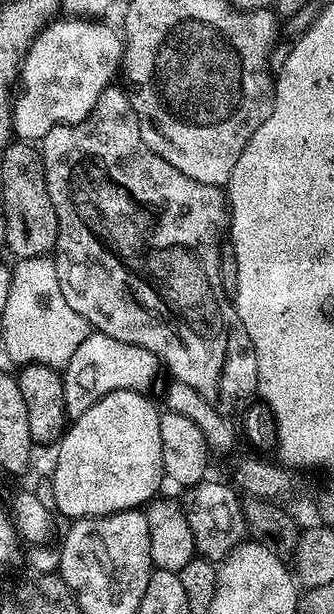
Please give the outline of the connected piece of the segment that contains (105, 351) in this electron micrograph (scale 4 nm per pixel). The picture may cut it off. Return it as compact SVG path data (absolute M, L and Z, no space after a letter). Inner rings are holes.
M91 333L84 341L80 341L80 349L72 353L72 361L68 361L62 375L66 414L71 420L79 419L108 393L149 392L148 389L153 385L158 371L160 372L158 359L143 347L116 341L116 337Z

